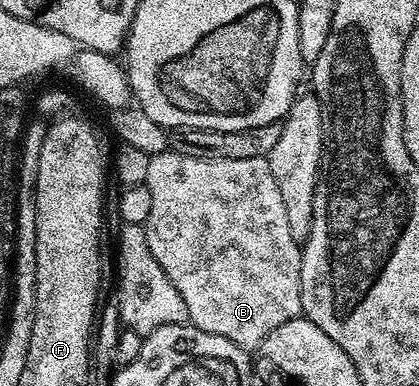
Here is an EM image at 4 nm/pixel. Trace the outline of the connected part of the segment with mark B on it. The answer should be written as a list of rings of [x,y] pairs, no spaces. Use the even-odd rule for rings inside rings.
[[[175,150],[159,152],[150,159],[143,184],[150,190],[150,218],[144,223],[150,254],[166,270],[174,290],[182,294],[193,326],[206,334],[218,334],[239,348],[255,350],[270,330],[301,315],[302,244],[290,234],[282,193],[265,157],[190,158]]]

